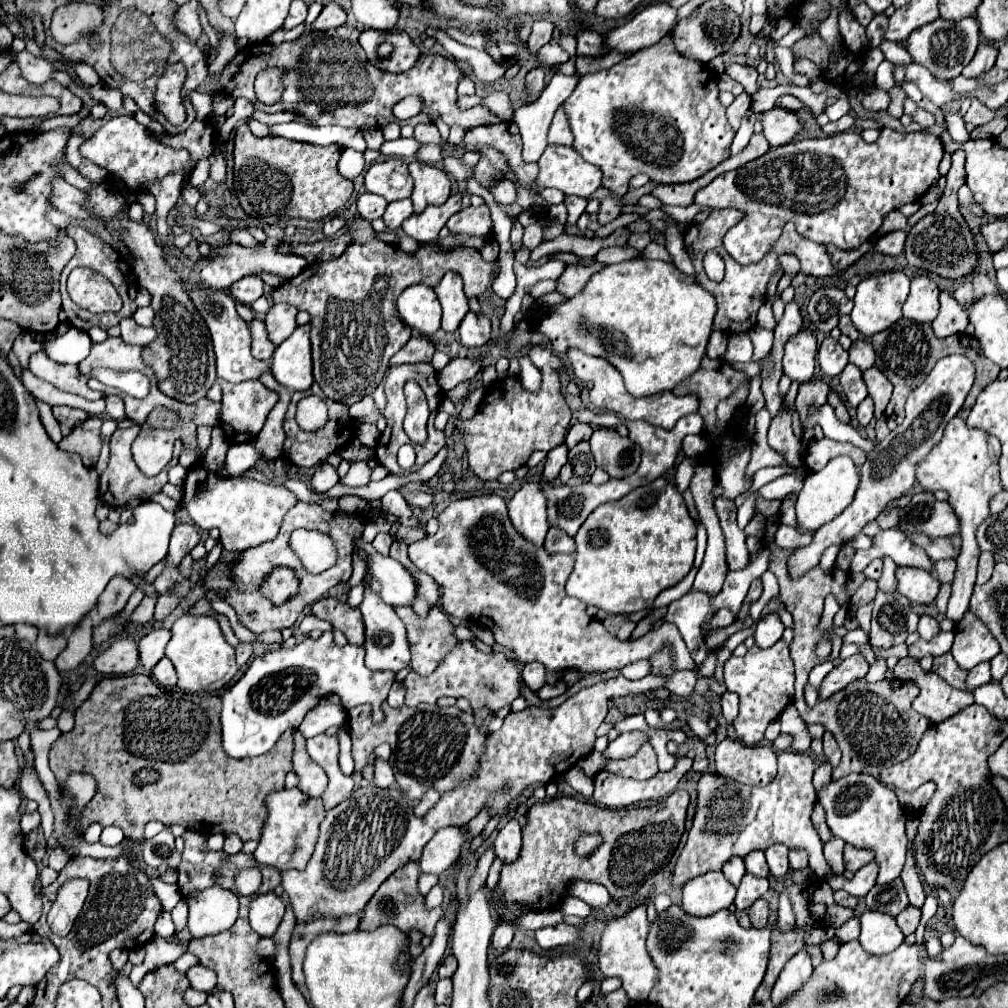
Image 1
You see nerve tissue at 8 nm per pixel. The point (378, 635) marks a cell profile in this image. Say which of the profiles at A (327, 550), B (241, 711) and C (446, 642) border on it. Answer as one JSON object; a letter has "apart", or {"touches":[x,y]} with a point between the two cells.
{"A":"apart","B":{"touches":[379,670]},"C":{"touches":[406,633]}}

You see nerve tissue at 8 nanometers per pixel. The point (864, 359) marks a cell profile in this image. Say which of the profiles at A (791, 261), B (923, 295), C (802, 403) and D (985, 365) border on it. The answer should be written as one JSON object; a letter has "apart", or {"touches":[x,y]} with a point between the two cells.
{"A":"apart","B":"apart","C":"apart","D":{"touches":[873,351]}}

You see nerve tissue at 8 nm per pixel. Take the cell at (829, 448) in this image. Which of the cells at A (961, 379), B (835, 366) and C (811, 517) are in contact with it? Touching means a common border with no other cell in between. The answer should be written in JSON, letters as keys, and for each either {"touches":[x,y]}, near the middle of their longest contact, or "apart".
{"A":{"touches":[864,461]},"B":"apart","C":{"touches":[836,457]}}

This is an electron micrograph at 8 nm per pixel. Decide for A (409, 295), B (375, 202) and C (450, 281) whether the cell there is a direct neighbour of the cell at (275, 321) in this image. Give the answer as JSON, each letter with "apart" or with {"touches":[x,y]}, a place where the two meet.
{"A":"apart","B":"apart","C":"apart"}

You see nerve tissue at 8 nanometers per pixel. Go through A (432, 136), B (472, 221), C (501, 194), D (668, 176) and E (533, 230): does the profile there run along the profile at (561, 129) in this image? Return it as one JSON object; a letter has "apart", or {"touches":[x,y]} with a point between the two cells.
{"A":"apart","B":"apart","C":"apart","D":{"touches":[569,125]},"E":"apart"}

